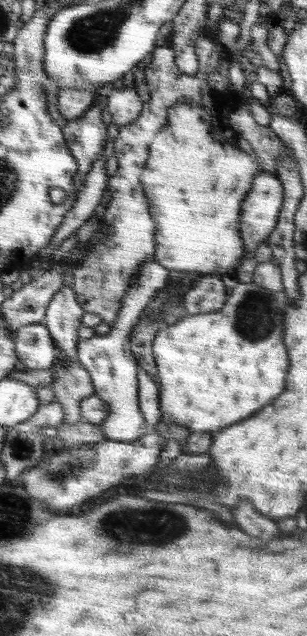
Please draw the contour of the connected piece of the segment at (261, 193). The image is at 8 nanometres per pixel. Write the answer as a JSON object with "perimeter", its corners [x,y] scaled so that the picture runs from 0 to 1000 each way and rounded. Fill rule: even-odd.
{"perimeter":[[[870,269],[837,270],[824,277],[818,294],[808,305],[785,318],[785,338],[779,363],[785,363],[785,377],[798,390],[808,392],[805,404],[818,407],[840,387],[873,377],[883,363],[896,360],[906,338],[922,319],[922,292],[915,283],[902,281],[896,274]]]}

